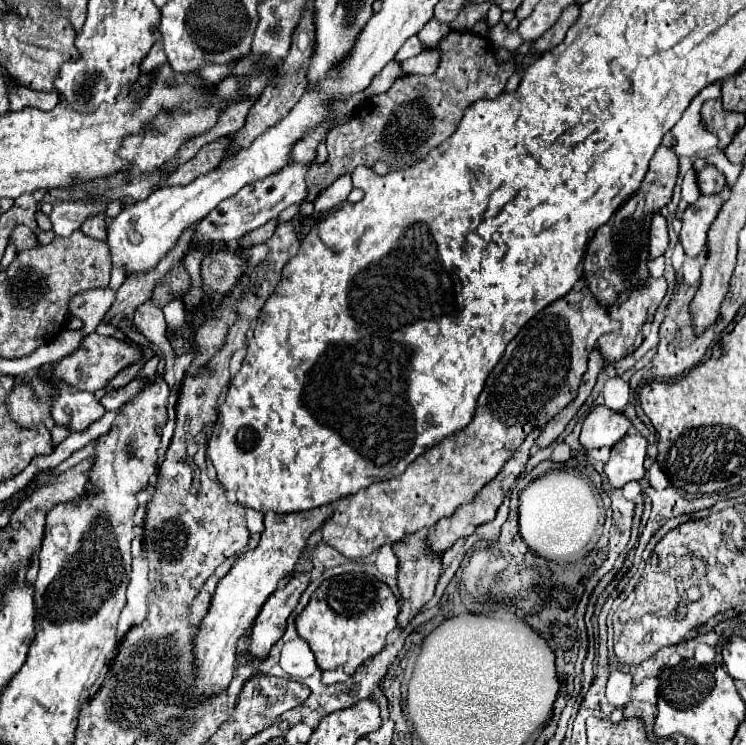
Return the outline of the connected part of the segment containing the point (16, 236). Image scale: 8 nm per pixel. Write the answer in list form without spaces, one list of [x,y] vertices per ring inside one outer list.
[[[17,226],[17,228],[11,232],[9,240],[13,240],[13,242],[15,242],[17,250],[33,248],[33,246],[37,246],[37,244],[39,244],[39,240],[33,236],[33,230],[29,230],[29,228],[25,228],[25,226]]]

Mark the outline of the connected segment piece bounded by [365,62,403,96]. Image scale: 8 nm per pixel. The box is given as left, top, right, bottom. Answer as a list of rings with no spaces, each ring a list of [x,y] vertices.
[[[389,62],[373,80],[371,80],[371,84],[369,84],[369,88],[367,88],[367,96],[373,96],[373,94],[381,94],[381,92],[385,92],[385,90],[389,90],[389,86],[401,76],[403,72],[401,72],[401,66],[399,64],[395,64],[395,62]]]

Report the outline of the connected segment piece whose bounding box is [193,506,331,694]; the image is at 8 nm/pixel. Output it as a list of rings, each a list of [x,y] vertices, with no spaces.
[[[319,506],[299,514],[265,514],[265,530],[261,534],[259,546],[255,550],[243,552],[229,574],[219,580],[209,614],[199,626],[199,632],[195,636],[197,682],[193,686],[193,694],[217,694],[227,688],[235,670],[239,636],[255,622],[255,616],[259,614],[265,600],[277,590],[277,584],[293,572],[299,556],[303,554],[305,540],[321,528],[329,514],[331,506]]]

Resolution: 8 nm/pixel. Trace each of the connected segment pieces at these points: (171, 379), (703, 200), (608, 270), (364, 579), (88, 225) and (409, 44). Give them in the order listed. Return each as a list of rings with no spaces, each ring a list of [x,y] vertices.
[[[147,300],[143,306],[137,308],[135,312],[135,326],[139,328],[139,332],[143,336],[147,336],[155,346],[159,346],[159,350],[163,352],[163,358],[165,358],[165,382],[173,388],[175,386],[175,376],[173,376],[173,364],[175,364],[175,356],[171,352],[171,344],[165,336],[165,330],[167,330],[167,324],[165,324],[165,316],[161,312],[161,308],[153,302],[153,300]]]
[[[713,194],[713,196],[701,196],[695,204],[691,204],[683,214],[683,228],[679,232],[681,246],[685,250],[685,256],[697,258],[707,244],[707,230],[711,222],[715,220],[721,204],[725,202],[727,194]]]
[[[661,144],[649,162],[649,172],[641,182],[641,188],[613,214],[611,222],[605,226],[605,238],[601,242],[591,242],[585,254],[585,282],[593,296],[603,304],[611,306],[621,292],[633,290],[639,282],[647,280],[649,270],[649,246],[647,232],[651,214],[659,212],[673,196],[673,188],[679,174],[679,160],[673,144]]]
[[[349,572],[323,580],[321,588],[315,590],[305,610],[297,616],[295,626],[313,650],[321,670],[343,668],[345,674],[353,674],[367,658],[383,650],[387,634],[397,628],[397,616],[399,602],[385,582],[371,574]]]
[[[99,212],[99,216],[91,216],[83,222],[81,230],[91,236],[91,238],[99,238],[105,240],[107,238],[107,222],[105,222],[105,212]]]
[[[416,35],[412,36],[399,49],[395,56],[395,60],[401,63],[403,60],[420,54],[423,50],[424,48],[418,37]]]

